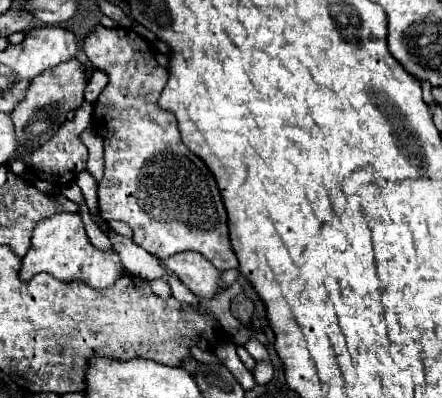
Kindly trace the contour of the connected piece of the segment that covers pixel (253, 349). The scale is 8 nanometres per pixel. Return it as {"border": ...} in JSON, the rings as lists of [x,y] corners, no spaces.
{"border":[[[250,338],[250,340],[244,344],[244,348],[248,350],[248,354],[250,354],[256,362],[270,362],[270,352],[266,350],[266,346],[264,346],[260,340]]]}

